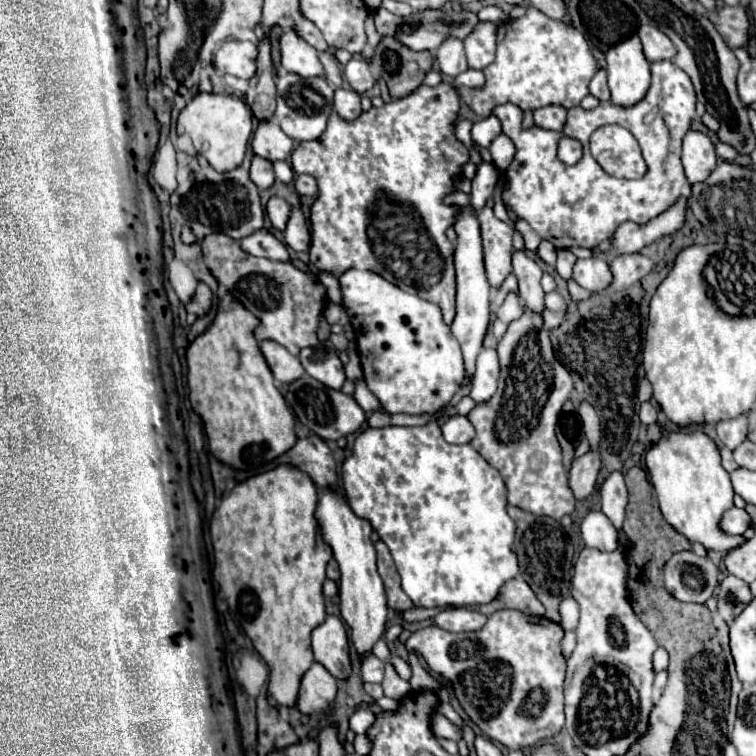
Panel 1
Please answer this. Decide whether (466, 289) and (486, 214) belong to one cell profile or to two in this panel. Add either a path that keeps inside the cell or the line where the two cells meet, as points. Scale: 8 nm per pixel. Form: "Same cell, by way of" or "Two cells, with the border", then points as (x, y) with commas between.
Two cells, with the border (476, 214), (480, 225), (485, 271), (487, 274), (488, 282), (490, 283), (491, 287)

